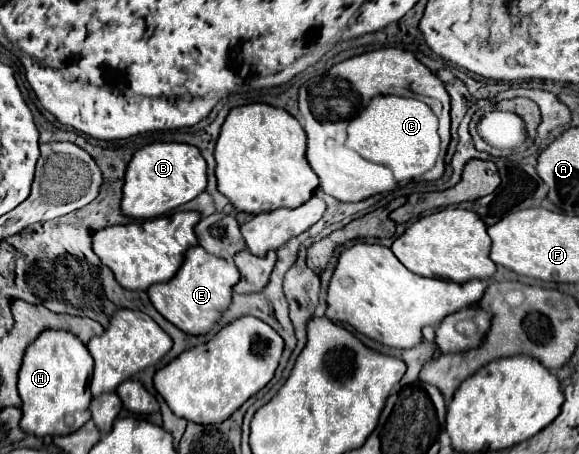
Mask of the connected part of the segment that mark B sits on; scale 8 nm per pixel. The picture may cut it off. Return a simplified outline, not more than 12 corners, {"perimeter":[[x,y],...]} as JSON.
{"perimeter":[[186,143],[134,153],[122,213],[152,219],[206,189],[206,161]]}

